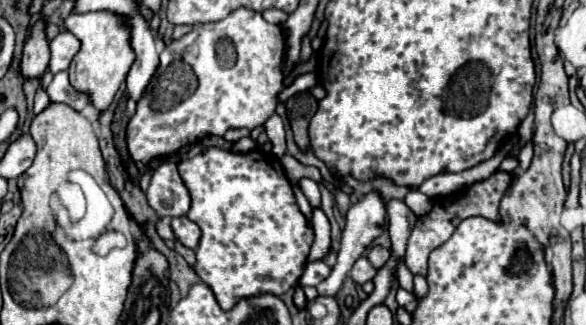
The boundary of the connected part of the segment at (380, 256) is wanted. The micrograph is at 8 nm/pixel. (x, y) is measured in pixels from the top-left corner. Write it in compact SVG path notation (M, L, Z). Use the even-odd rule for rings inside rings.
M372 247L372 249L368 251L368 259L370 259L370 263L372 263L376 269L380 269L380 267L388 261L388 257L390 257L390 251L384 249L384 247Z

